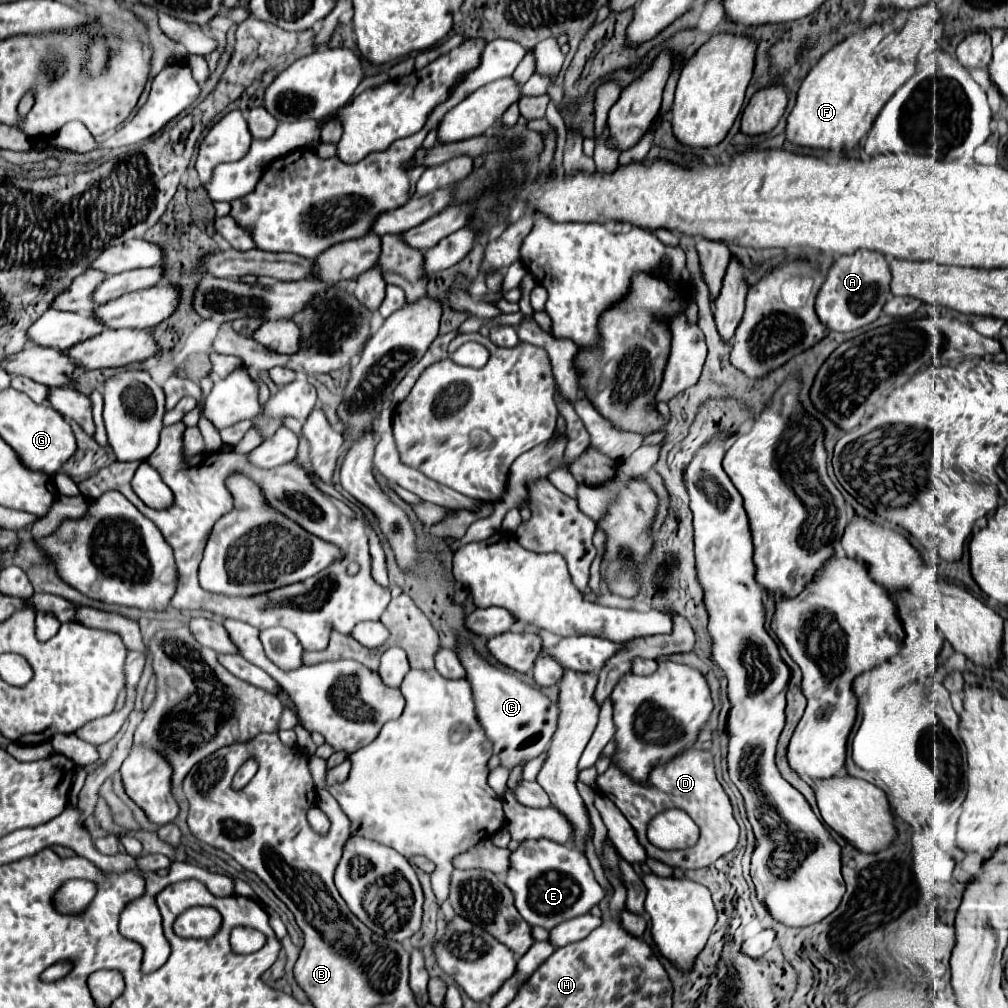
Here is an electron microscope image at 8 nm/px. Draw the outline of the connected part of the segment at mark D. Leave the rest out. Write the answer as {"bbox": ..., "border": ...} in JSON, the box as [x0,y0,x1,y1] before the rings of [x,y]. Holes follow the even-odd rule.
{"bbox":[596,748,740,870],"border":[[[690,748],[684,754],[680,754],[676,760],[656,766],[654,772],[650,774],[650,786],[640,786],[640,784],[628,782],[628,778],[616,766],[610,766],[602,776],[598,776],[596,784],[598,784],[600,794],[608,796],[616,804],[616,808],[624,814],[624,818],[630,822],[630,826],[634,828],[636,838],[644,846],[646,854],[672,868],[692,870],[692,868],[710,866],[724,854],[732,852],[738,844],[740,828],[734,818],[730,798],[716,778],[712,754],[708,750]],[[666,808],[684,808],[690,814],[690,818],[700,826],[700,840],[696,846],[692,846],[688,850],[668,852],[668,850],[660,850],[648,842],[648,838],[646,838],[648,822]]]}

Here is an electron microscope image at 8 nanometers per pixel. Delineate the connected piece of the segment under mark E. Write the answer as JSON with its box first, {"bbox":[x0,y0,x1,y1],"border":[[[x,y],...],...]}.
{"bbox":[506,840,606,932],"border":[[[526,840],[512,852],[506,886],[514,892],[520,916],[530,926],[540,926],[548,932],[560,922],[590,912],[590,908],[606,896],[604,888],[594,878],[586,854],[550,840]]]}

